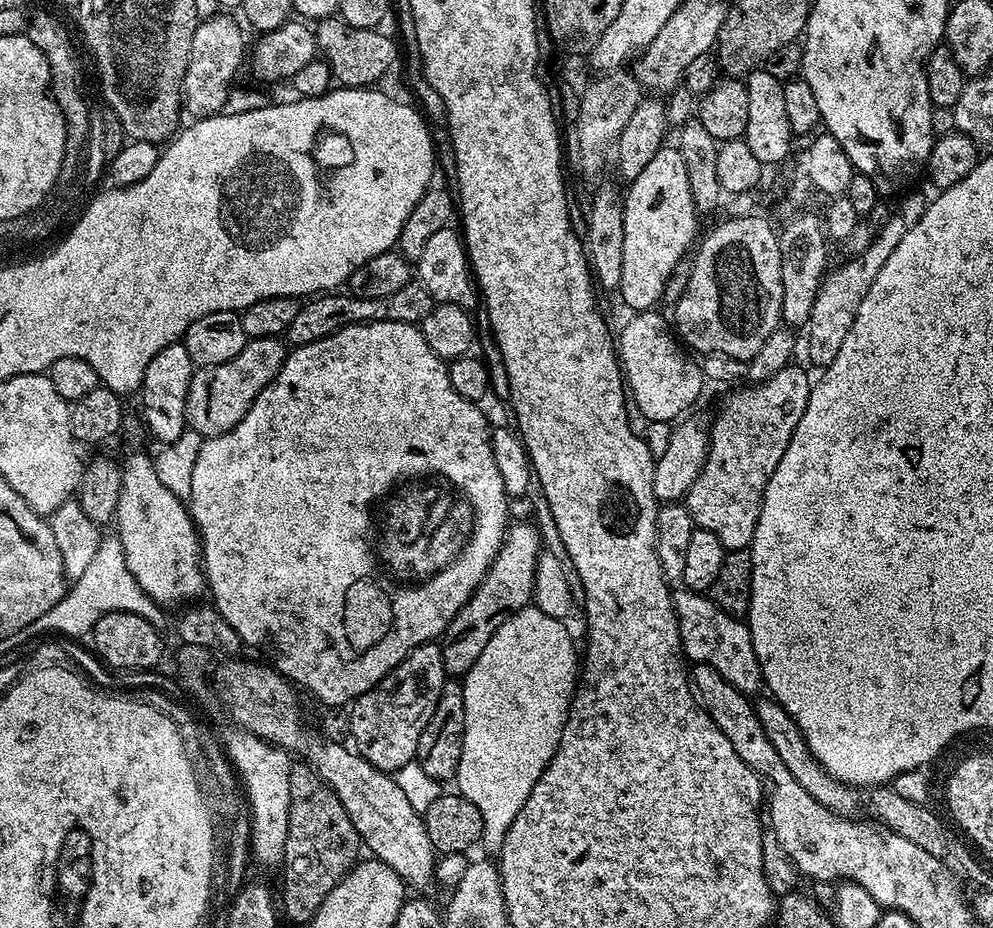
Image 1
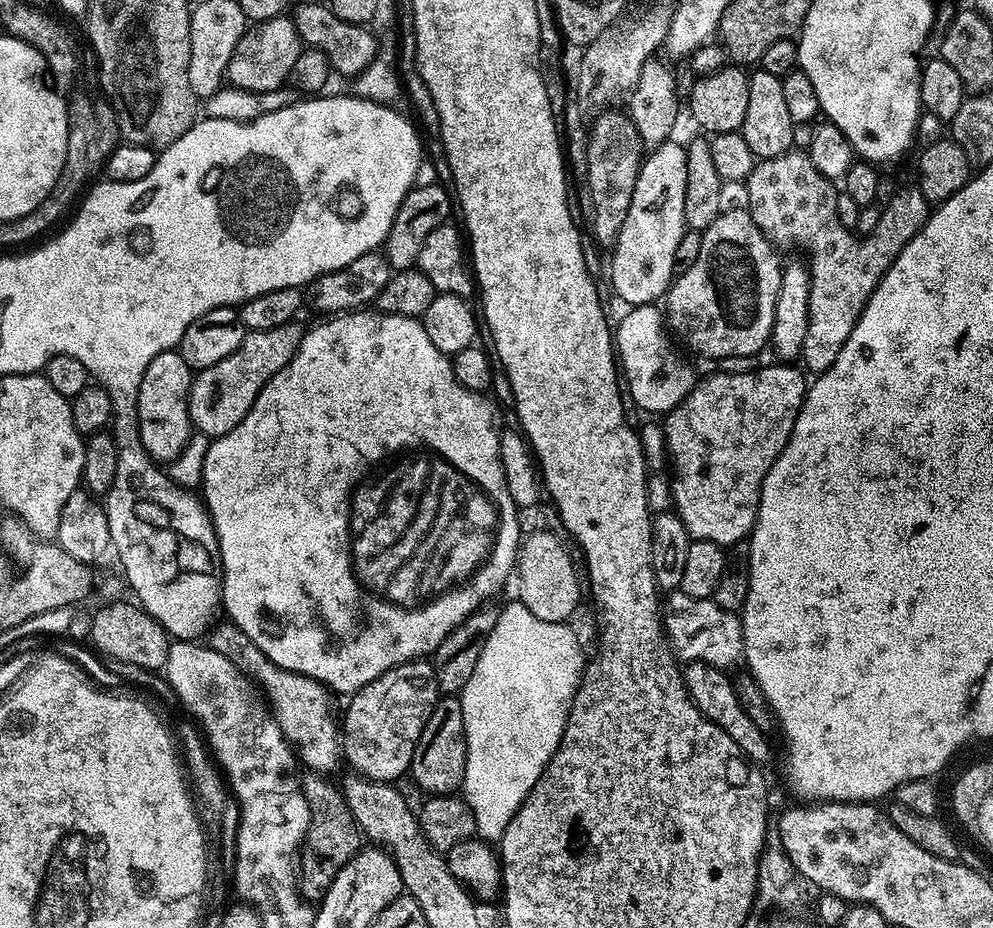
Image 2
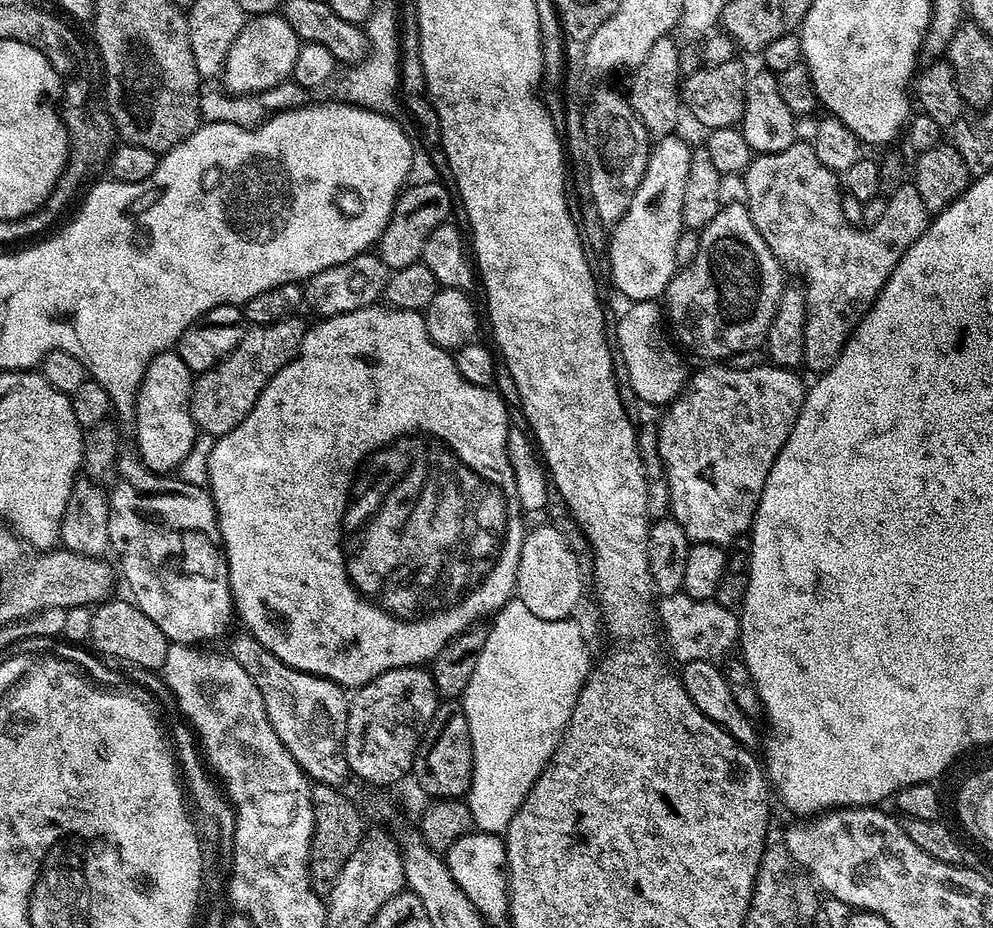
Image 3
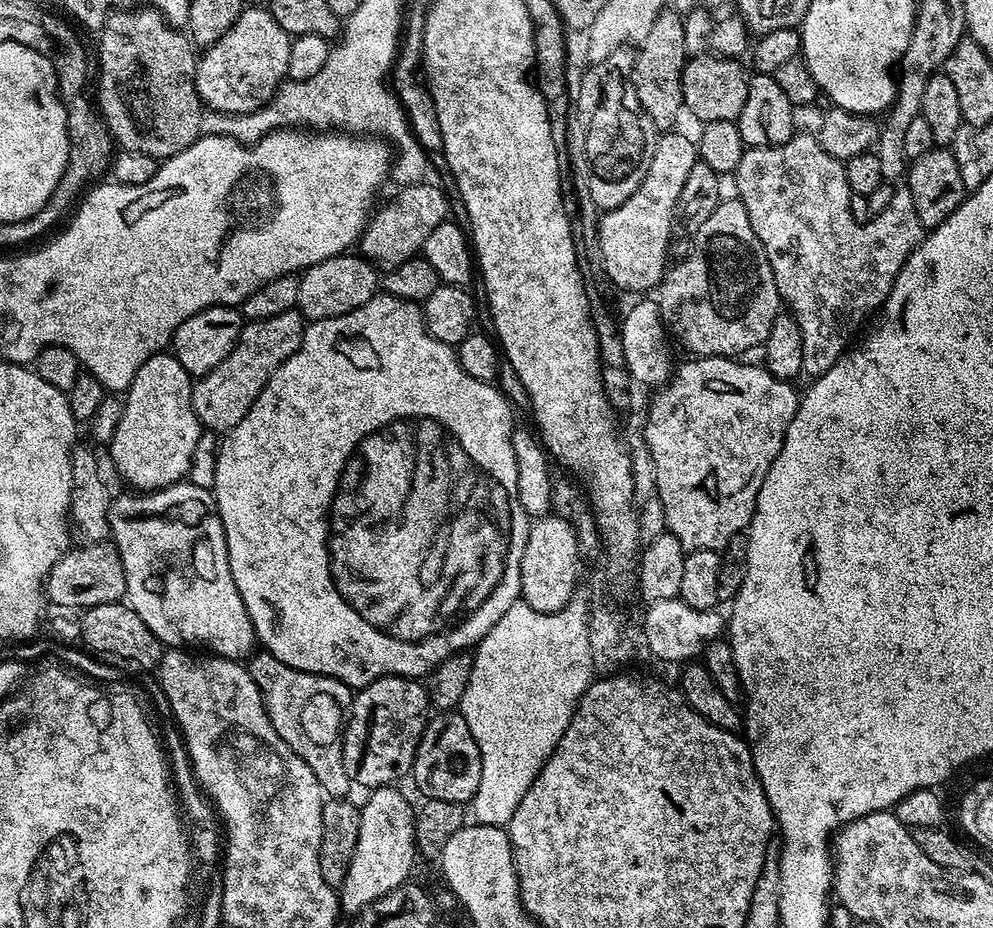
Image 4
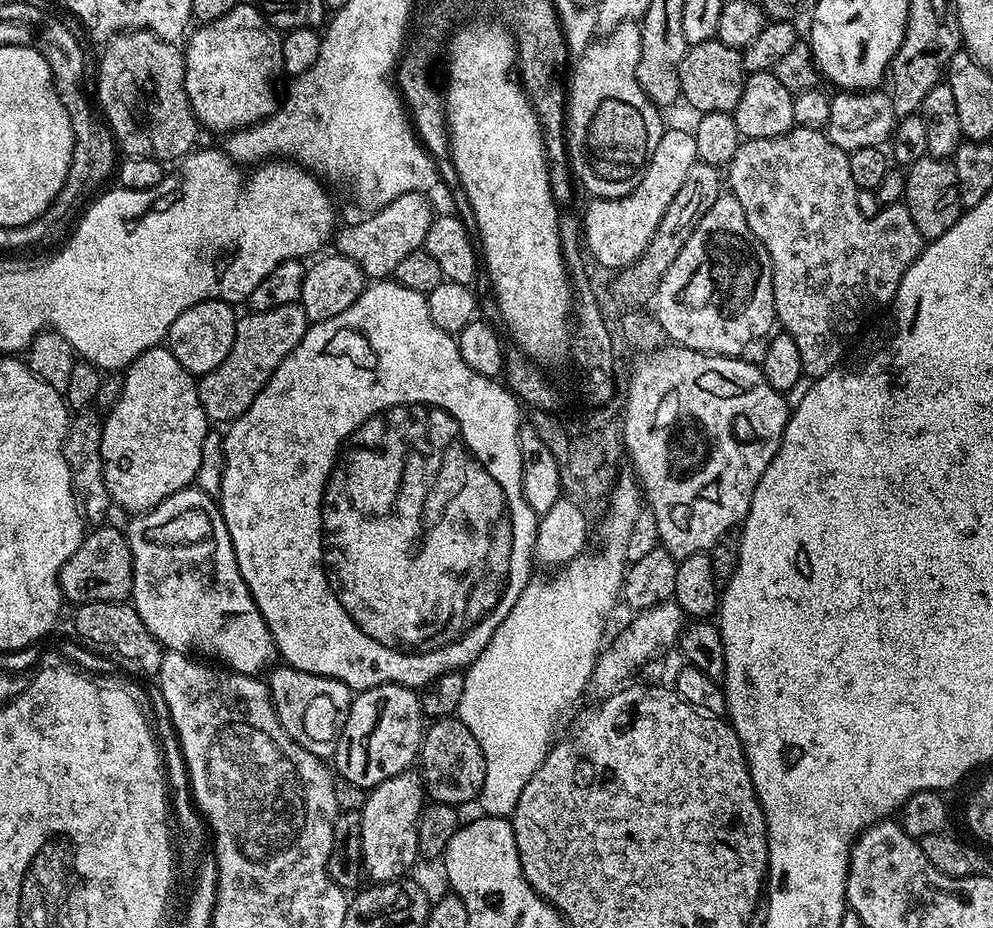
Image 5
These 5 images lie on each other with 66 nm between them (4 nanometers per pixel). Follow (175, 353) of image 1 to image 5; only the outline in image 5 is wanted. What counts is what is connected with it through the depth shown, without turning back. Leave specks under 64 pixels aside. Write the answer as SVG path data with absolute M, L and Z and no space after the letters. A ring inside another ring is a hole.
M157 346L146 350L137 360L127 369L124 379L124 389L121 398L112 409L106 412L104 416L104 429L102 430L102 458L104 459L104 481L106 482L106 490L108 491L109 501L113 505L116 504L120 508L125 508L128 514L139 514L148 512L154 506L158 506L166 498L170 498L170 494L180 492L183 488L189 487L195 481L198 474L198 466L202 466L202 442L206 442L210 431L210 421L208 415L202 410L202 402L200 401L200 389L197 381L192 373L188 372L182 362L178 362L178 358L174 358L174 354L167 346Z

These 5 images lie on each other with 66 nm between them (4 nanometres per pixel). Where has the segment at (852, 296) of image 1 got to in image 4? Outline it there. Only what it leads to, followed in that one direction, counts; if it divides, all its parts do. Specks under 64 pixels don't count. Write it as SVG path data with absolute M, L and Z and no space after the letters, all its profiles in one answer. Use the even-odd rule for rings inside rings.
M792 135L786 142L778 146L758 146L757 148L745 147L742 154L742 162L738 162L734 173L736 179L735 195L746 206L746 214L750 218L750 226L754 226L754 234L758 234L758 242L766 250L766 258L772 267L776 289L780 295L781 301L786 305L787 311L798 322L798 330L802 330L802 366L804 367L803 375L808 378L815 378L826 374L834 362L838 362L849 347L848 339L855 334L860 328L860 323L871 314L872 311L883 309L884 301L887 300L892 288L896 285L898 274L904 269L904 264L911 258L912 251L918 247L921 240L926 235L924 224L918 218L918 210L914 210L914 198L910 198L910 190L906 186L896 188L894 198L890 198L890 206L886 210L875 213L871 218L861 222L850 214L850 198L852 191L846 182L846 170L844 161L837 157L832 157L819 144L817 137Z

